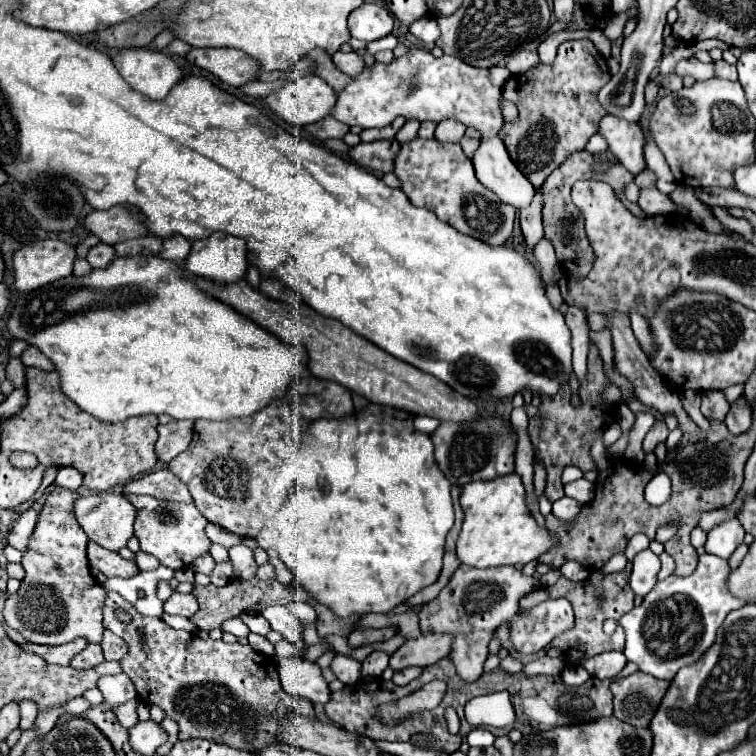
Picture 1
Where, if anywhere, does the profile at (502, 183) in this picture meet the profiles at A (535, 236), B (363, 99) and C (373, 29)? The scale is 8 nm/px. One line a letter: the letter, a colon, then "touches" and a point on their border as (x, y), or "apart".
A: touches (531, 202)
B: touches (488, 138)
C: apart

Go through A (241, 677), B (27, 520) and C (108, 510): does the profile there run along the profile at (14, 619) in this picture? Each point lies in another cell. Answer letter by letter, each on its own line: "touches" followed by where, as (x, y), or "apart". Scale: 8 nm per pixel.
A: touches (101, 611)
B: touches (32, 533)
C: touches (78, 521)

